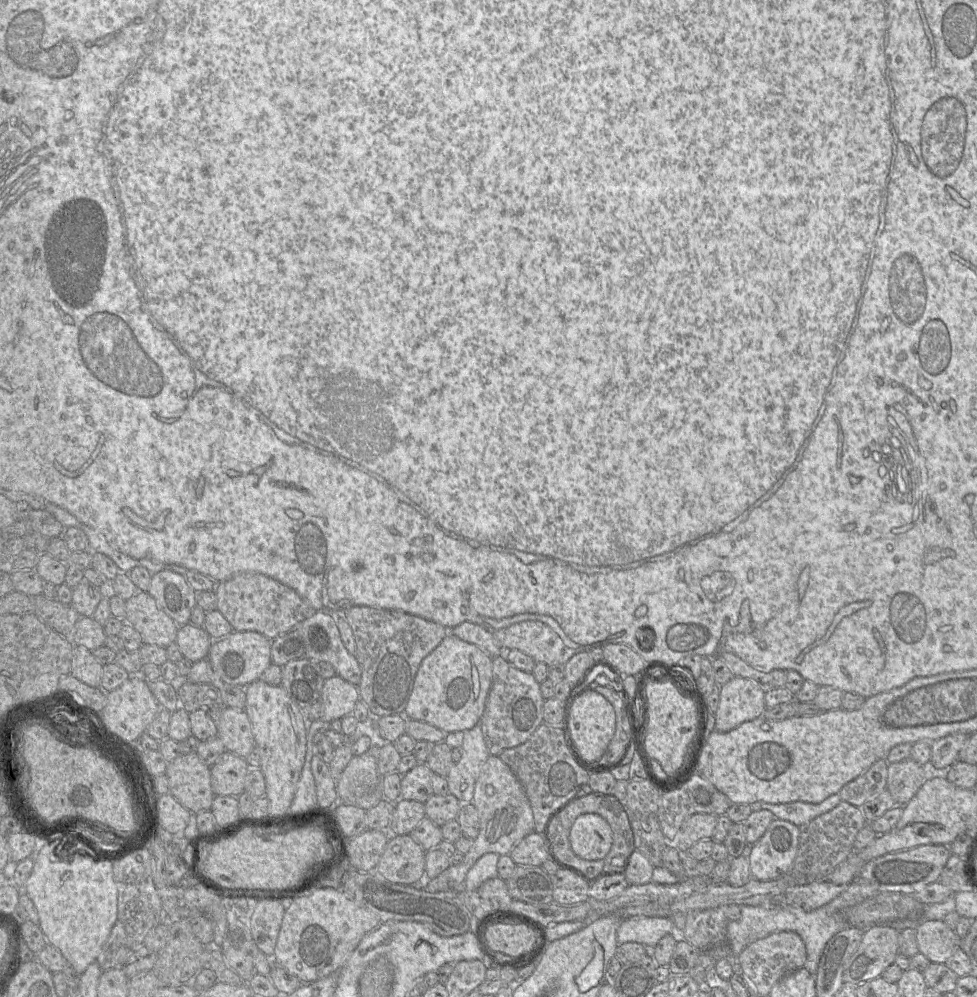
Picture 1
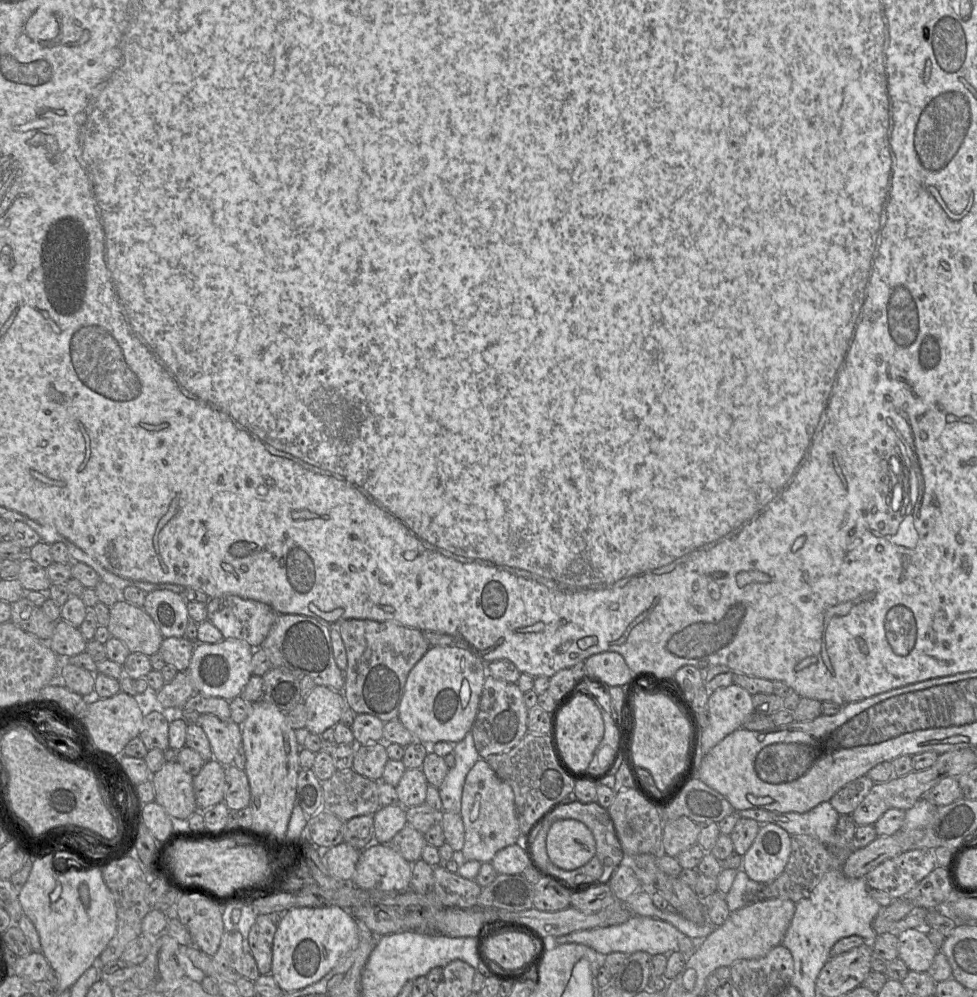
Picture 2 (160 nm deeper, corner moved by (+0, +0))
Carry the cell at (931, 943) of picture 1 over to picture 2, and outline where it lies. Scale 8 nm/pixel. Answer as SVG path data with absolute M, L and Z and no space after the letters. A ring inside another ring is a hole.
M907 929L898 935L898 957L909 971L927 972L938 950L925 931Z

